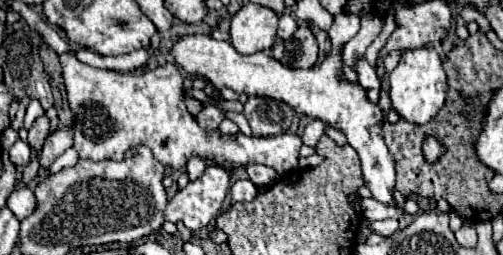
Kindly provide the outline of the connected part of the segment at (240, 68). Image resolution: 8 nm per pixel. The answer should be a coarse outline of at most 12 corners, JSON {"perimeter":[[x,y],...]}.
{"perimeter":[[210,34],[178,36],[172,62],[238,94],[286,102],[340,130],[374,200],[397,208],[386,116],[342,78],[336,48],[288,68]]}

